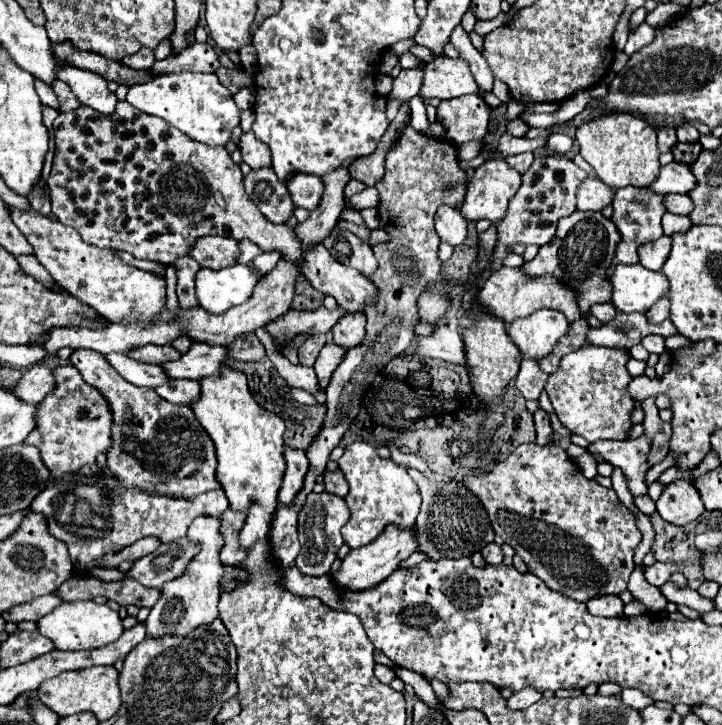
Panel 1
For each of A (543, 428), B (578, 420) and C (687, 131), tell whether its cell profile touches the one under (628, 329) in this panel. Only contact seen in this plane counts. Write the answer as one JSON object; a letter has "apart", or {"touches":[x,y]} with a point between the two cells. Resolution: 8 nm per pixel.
{"A":"apart","B":{"touches":[606,347]},"C":"apart"}

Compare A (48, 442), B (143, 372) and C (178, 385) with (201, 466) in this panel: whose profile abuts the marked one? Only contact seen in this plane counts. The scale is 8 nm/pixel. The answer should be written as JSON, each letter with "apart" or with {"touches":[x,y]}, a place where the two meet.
{"A":{"touches":[101,396]},"B":{"touches":[123,377]},"C":{"touches":[169,401]}}

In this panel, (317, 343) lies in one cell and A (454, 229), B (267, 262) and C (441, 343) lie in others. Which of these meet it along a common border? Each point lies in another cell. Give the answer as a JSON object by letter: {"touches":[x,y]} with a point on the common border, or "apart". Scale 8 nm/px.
{"A":"apart","B":"apart","C":"apart"}

